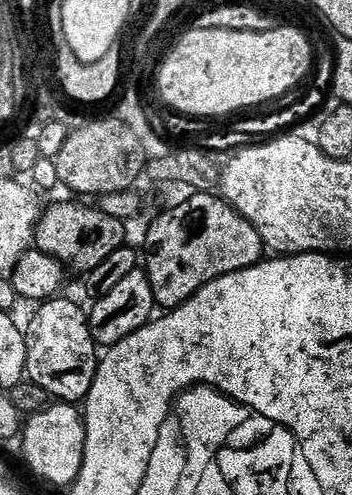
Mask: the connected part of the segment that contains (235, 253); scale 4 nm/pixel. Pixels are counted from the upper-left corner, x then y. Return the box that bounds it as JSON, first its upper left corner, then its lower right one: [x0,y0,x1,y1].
[144,194,264,309]

